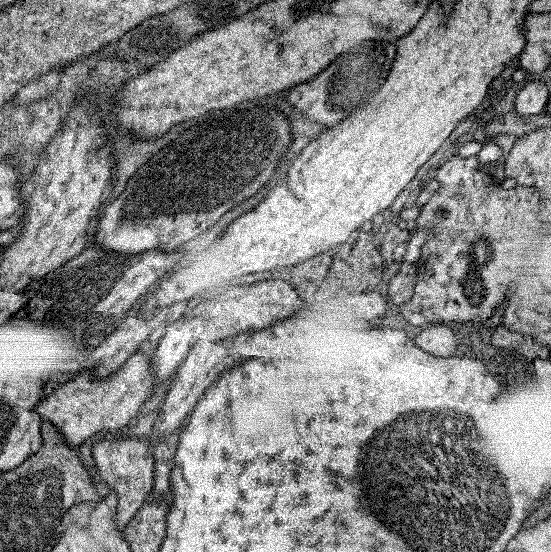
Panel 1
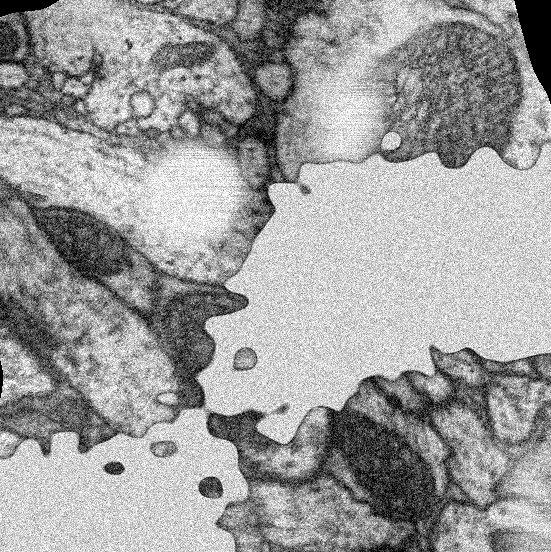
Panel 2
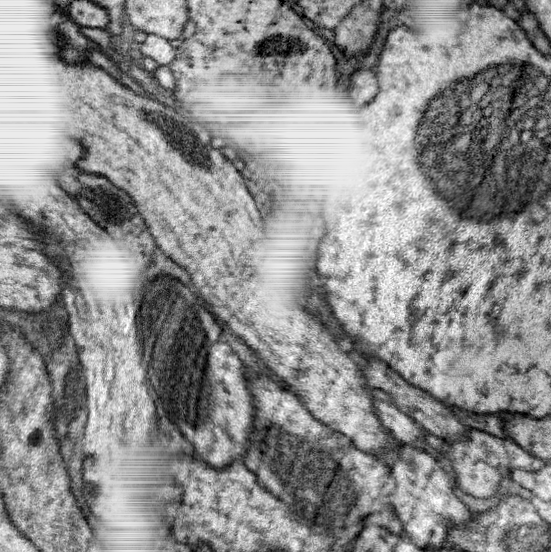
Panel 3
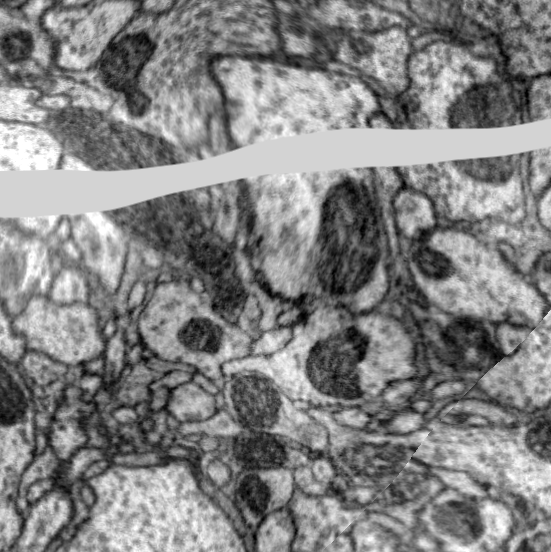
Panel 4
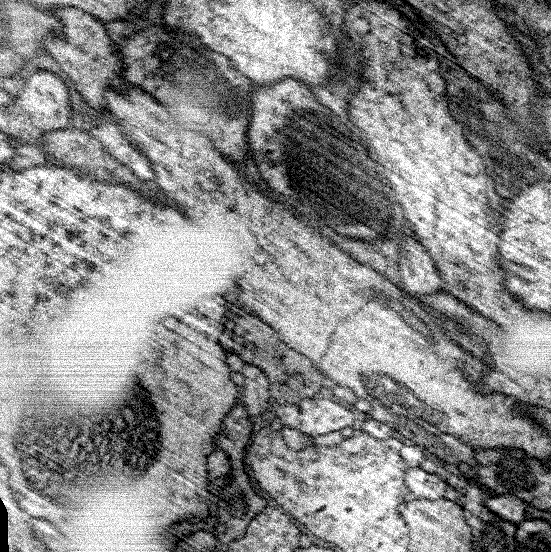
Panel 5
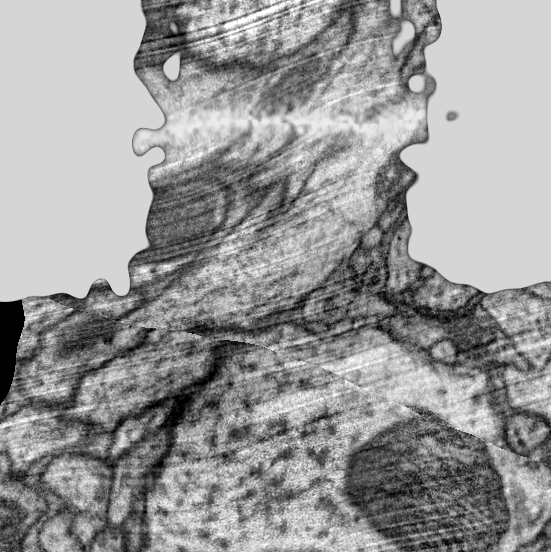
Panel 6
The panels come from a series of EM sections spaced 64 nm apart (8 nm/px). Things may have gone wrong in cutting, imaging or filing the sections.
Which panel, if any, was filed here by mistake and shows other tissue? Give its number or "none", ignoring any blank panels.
4

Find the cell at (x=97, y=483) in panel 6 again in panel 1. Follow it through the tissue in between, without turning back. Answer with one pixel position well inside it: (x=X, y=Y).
(x=130, y=470)

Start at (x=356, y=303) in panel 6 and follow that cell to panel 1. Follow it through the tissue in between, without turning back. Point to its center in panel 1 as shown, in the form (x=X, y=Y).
(x=369, y=306)

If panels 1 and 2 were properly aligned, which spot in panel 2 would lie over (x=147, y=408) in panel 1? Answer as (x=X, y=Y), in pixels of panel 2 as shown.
(x=454, y=386)

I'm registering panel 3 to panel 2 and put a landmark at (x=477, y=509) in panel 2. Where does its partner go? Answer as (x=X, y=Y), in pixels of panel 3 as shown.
(x=405, y=538)

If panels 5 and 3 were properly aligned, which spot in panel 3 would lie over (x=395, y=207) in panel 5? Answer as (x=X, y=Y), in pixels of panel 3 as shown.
(x=142, y=315)

